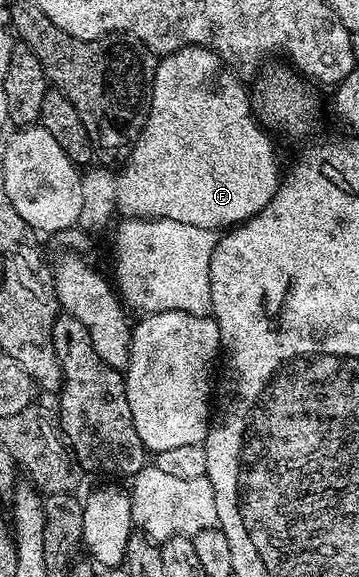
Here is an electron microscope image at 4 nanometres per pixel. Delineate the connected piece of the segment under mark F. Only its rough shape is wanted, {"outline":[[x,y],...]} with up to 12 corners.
{"outline":[[208,47],[160,58],[107,210],[218,232],[277,193],[253,99]]}

